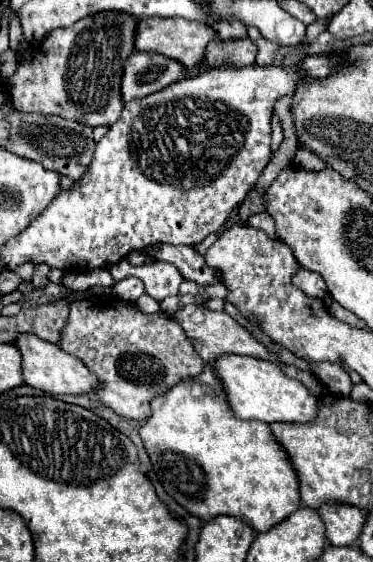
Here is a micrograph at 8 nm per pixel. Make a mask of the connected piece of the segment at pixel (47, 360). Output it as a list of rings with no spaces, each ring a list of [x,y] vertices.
[[[28,333],[20,335],[16,339],[16,347],[22,353],[22,379],[26,385],[46,391],[46,393],[56,393],[56,395],[78,395],[78,393],[88,393],[96,385],[96,375],[92,375],[86,365],[68,353],[64,353],[58,345],[42,341],[40,337]]]

